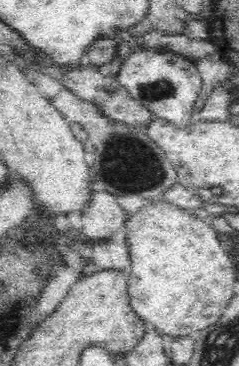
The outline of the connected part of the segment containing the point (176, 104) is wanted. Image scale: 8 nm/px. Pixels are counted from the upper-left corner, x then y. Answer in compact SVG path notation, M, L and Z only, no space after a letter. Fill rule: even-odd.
M146 48L128 56L116 80L128 95L147 107L155 119L159 118L179 129L189 129L199 120L195 116L195 102L203 85L195 62L169 49Z

